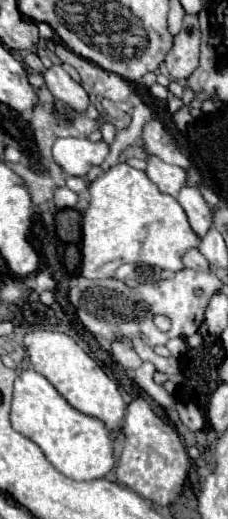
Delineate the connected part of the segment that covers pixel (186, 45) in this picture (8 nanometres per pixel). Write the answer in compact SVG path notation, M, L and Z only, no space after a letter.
M185 17L181 33L173 41L173 49L165 57L165 65L173 79L187 79L195 65L199 65L199 21L197 17Z

